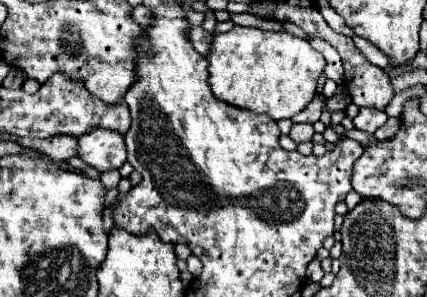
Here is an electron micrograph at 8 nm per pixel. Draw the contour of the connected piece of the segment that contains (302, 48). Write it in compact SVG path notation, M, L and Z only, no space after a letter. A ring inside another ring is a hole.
M235 25L231 31L215 35L209 61L209 85L213 95L233 107L267 113L271 119L289 119L303 111L317 91L317 79L325 69L325 59L309 41L285 31L261 31Z

